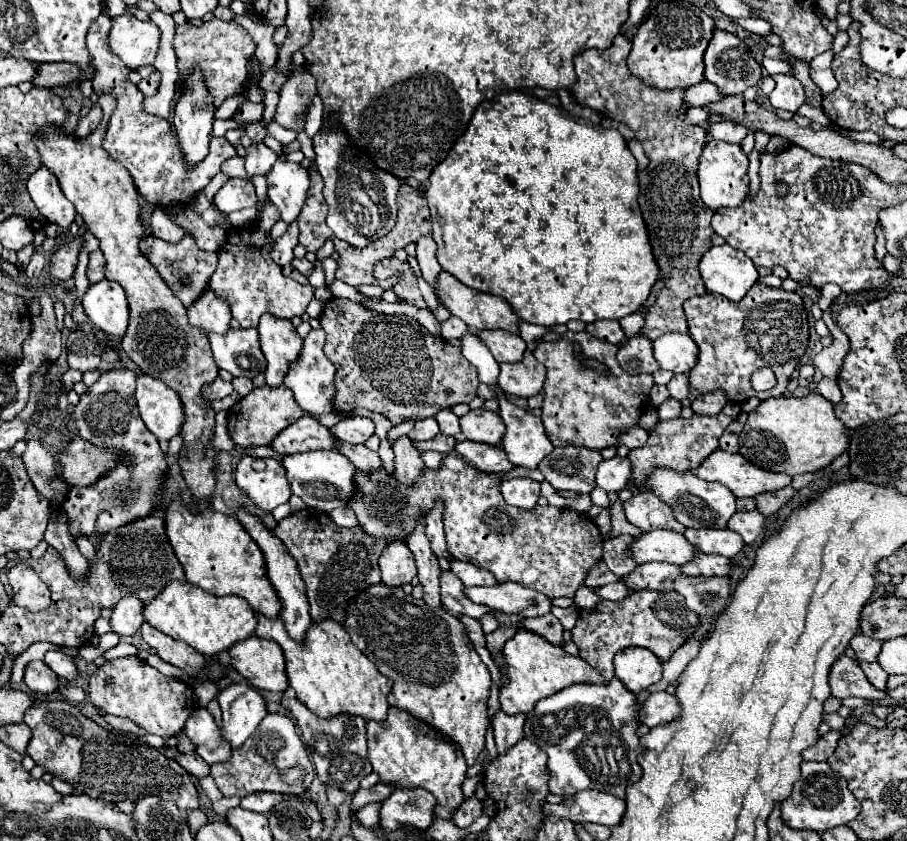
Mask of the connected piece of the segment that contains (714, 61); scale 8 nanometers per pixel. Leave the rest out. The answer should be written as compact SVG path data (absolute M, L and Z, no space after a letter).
M720 29L714 31L712 43L704 53L704 65L706 65L704 77L710 83L714 83L722 95L742 95L750 85L758 85L762 79L762 67L752 57L752 51L748 49L748 45L740 37Z

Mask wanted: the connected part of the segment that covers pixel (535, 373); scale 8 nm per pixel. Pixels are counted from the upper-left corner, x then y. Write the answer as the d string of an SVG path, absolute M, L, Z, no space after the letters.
M530 351L524 353L524 359L520 363L504 363L500 365L500 387L506 395L516 397L532 397L542 391L546 379L544 365L540 365Z

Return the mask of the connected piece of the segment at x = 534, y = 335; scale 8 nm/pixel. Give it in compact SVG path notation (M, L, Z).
M522 321L522 325L520 325L520 337L522 337L526 343L530 343L530 341L536 341L536 339L544 337L548 331L550 331L550 327L532 325L532 323L526 323L526 321Z

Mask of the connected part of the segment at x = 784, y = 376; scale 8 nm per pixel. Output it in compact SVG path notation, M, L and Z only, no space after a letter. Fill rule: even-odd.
M756 283L740 303L706 293L704 297L688 299L684 303L684 313L690 335L700 349L698 363L688 373L692 387L700 393L722 389L734 403L742 403L750 397L764 401L768 397L780 397L786 391L788 379L808 345L808 319L804 301L798 293ZM762 367L770 367L778 381L776 387L764 393L752 389L750 383L752 373Z

